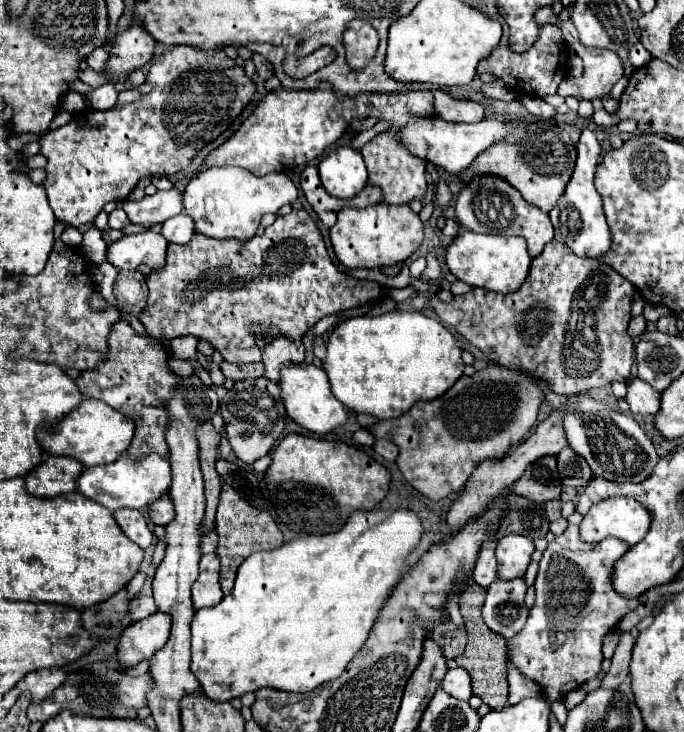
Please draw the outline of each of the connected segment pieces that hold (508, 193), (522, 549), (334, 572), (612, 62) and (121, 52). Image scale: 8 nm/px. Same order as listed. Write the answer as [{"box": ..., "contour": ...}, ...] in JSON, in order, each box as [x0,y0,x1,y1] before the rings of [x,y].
[{"box":[455,174,553,258],"contour":[[[479,174],[463,184],[459,198],[455,202],[455,220],[471,230],[485,234],[507,234],[507,236],[523,236],[529,246],[529,254],[535,258],[541,254],[543,246],[553,240],[553,226],[549,214],[541,208],[525,202],[525,198],[515,190],[509,182],[499,176]]]},{"box":[497,534,535,578],"contour":[[[507,534],[501,540],[497,540],[497,562],[499,562],[499,578],[517,578],[523,576],[531,554],[535,550],[535,544],[531,538],[523,534]]]},{"box":[191,508,423,700],"contour":[[[389,508],[389,510],[355,510],[345,526],[339,532],[333,534],[323,534],[323,536],[315,536],[315,534],[307,534],[307,536],[299,536],[275,550],[261,550],[261,552],[253,552],[237,570],[237,578],[235,578],[235,586],[233,592],[229,596],[225,596],[217,606],[213,608],[201,608],[195,612],[195,618],[191,622],[191,672],[199,678],[203,692],[213,698],[213,700],[231,700],[237,698],[245,692],[253,692],[257,688],[277,688],[277,690],[287,690],[287,692],[309,692],[315,690],[319,686],[323,686],[325,682],[331,682],[335,678],[339,678],[343,674],[343,670],[347,668],[347,664],[351,662],[351,658],[363,648],[363,644],[369,638],[369,632],[381,612],[381,608],[385,606],[385,602],[391,596],[391,590],[403,580],[403,576],[409,572],[409,564],[407,558],[411,554],[411,550],[415,550],[419,546],[423,538],[423,524],[417,516],[417,512],[407,510],[407,508]]]},{"box":[559,22,625,100],"contour":[[[569,22],[559,24],[563,38],[571,44],[583,60],[585,72],[581,78],[565,78],[559,84],[559,96],[575,96],[577,100],[593,100],[609,94],[613,84],[625,76],[623,60],[613,50],[585,47],[579,42],[578,32]]]},{"box":[105,22,155,76],"contour":[[[135,22],[125,32],[117,36],[117,44],[111,48],[111,58],[105,68],[105,76],[111,74],[131,74],[135,68],[141,68],[151,60],[155,50],[153,36],[145,30],[141,22]]]}]

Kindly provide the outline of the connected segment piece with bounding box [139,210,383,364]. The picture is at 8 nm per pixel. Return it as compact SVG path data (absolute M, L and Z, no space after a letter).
M293 210L287 216L277 216L263 236L253 236L247 242L217 240L195 234L195 238L185 246L169 244L165 268L147 278L147 288L149 300L139 320L149 336L165 340L191 334L211 342L227 362L237 364L261 360L261 350L257 348L255 334L251 332L253 324L275 326L285 338L297 342L317 320L349 308L365 306L369 302L379 302L383 294L383 286L379 282L351 278L331 262L317 222L305 210Z

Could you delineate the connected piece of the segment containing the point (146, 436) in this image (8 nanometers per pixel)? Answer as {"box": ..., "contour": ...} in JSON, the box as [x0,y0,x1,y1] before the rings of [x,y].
{"box":[77,320,177,458],"contour":[[[119,320],[109,334],[109,358],[105,366],[95,370],[87,370],[77,378],[77,386],[81,394],[87,398],[97,398],[121,410],[125,416],[135,420],[135,436],[127,452],[131,458],[139,458],[143,454],[167,454],[167,442],[163,438],[163,428],[167,426],[167,410],[163,402],[171,398],[171,386],[175,386],[177,376],[167,366],[167,352],[159,340],[141,338],[125,320]]]}

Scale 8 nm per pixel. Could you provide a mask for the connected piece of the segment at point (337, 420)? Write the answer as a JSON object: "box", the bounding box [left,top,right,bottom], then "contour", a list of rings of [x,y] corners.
{"box":[279,364,347,434],"contour":[[[313,364],[283,366],[279,386],[283,392],[283,404],[287,406],[287,414],[305,430],[311,430],[315,434],[327,434],[347,422],[347,408],[333,396],[329,378],[323,368],[317,368]]]}

